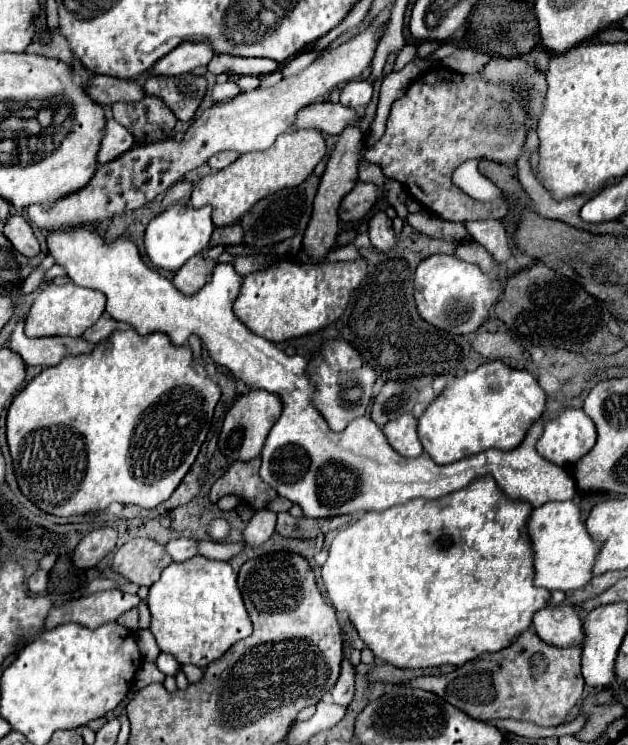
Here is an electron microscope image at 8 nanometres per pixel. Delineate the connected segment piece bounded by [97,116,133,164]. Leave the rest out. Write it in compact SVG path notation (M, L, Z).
M111 116L105 120L105 128L103 128L103 138L99 144L99 152L97 152L97 160L101 164L121 156L123 152L127 152L133 146L133 136L129 134L129 130L125 130L119 122L115 122Z

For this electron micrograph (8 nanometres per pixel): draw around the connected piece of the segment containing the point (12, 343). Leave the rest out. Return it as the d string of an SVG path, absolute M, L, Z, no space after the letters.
M23 320L17 322L7 346L11 352L17 352L27 366L41 366L41 368L55 366L67 352L83 354L93 348L93 344L85 342L83 338L71 338L71 336L27 338L23 332Z

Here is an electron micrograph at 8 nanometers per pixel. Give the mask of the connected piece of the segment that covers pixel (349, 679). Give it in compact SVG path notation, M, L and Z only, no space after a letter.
M345 658L343 660L343 670L341 670L341 676L339 676L339 682L333 686L333 690L329 692L331 694L331 700L335 704L341 704L341 706L347 706L353 698L353 680L355 680L355 670L353 666L349 664L349 660Z

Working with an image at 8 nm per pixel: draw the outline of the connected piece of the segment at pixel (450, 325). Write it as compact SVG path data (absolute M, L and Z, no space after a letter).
M445 254L429 256L417 266L415 272L413 296L421 318L453 334L475 332L487 318L487 312L497 302L499 294L501 294L499 280L495 280L491 274L483 274L477 266L455 256Z

